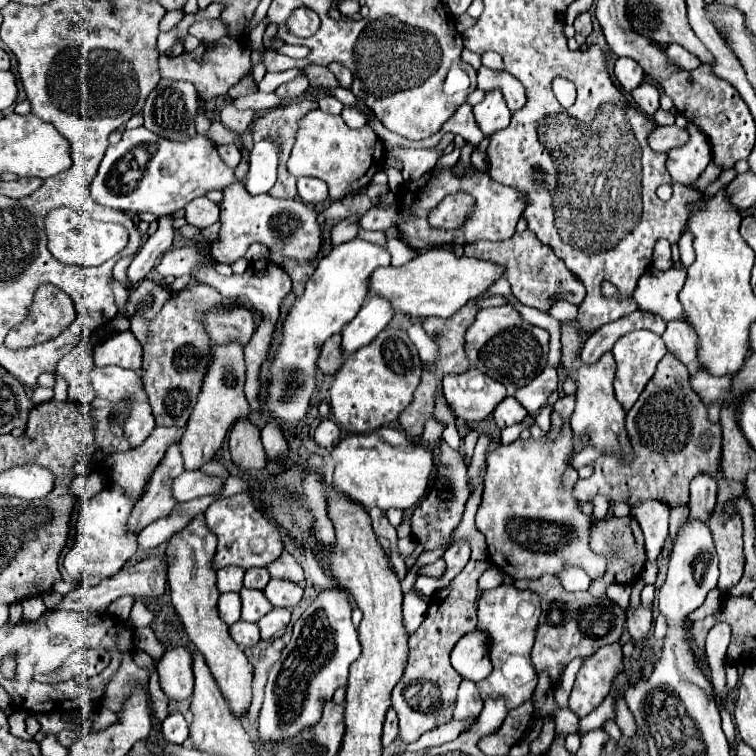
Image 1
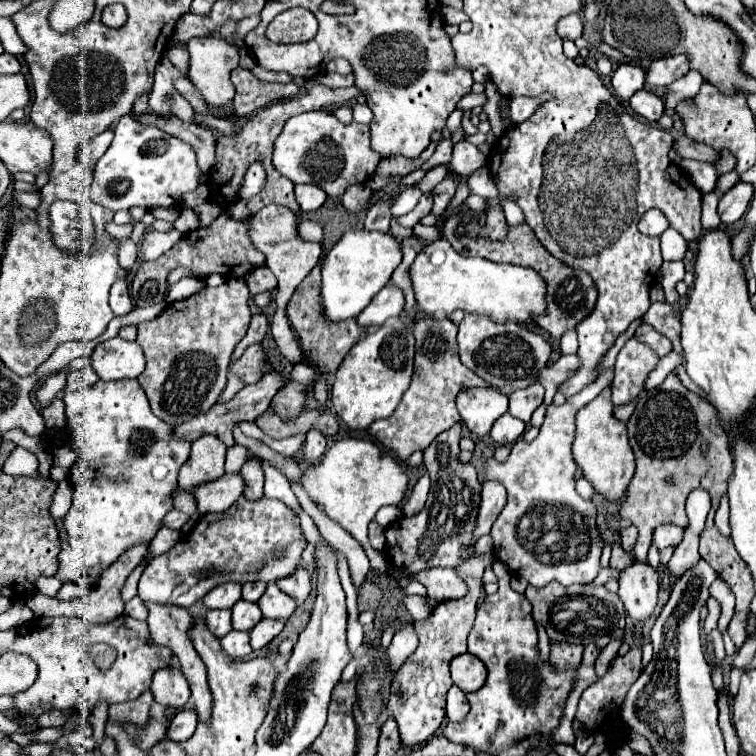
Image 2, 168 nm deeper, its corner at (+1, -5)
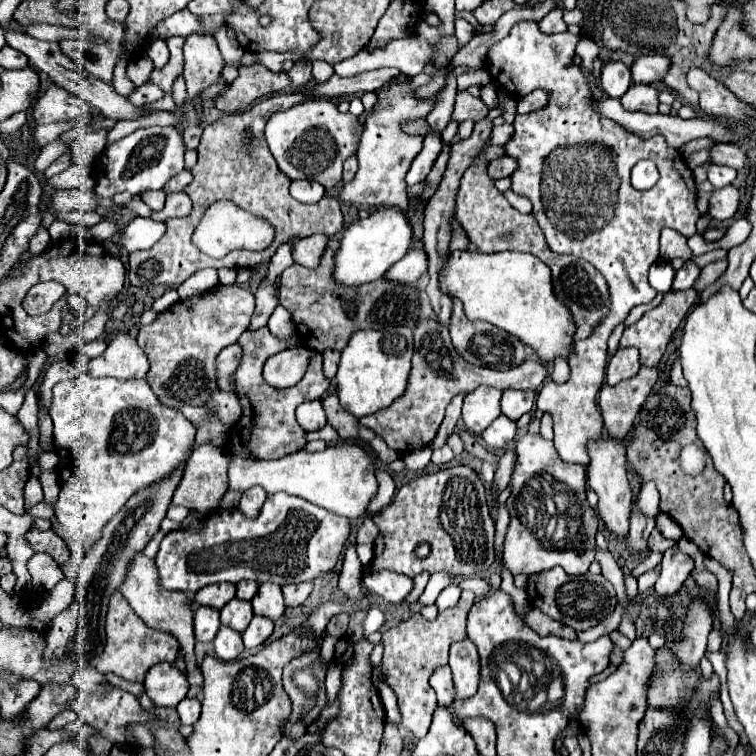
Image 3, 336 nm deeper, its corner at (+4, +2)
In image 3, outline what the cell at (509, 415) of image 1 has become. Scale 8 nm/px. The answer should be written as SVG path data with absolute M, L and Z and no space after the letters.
M500 415L492 425L484 429L482 439L488 445L488 449L502 449L514 439L514 435L516 435L516 421Z

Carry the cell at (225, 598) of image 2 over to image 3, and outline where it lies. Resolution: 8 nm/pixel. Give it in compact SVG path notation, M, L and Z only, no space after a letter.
M214 583L214 585L208 585L206 589L200 589L196 593L194 601L198 605L222 609L234 597L236 597L236 585L232 585L232 583Z

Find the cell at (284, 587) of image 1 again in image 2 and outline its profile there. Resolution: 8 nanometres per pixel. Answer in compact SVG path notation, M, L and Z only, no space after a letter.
M275 584L267 586L265 594L257 604L263 612L263 618L273 618L273 620L287 620L295 610L295 600L285 592L281 592Z

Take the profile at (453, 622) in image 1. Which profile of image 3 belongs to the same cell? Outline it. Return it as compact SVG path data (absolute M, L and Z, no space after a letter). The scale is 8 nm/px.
M462 593L458 605L452 609L440 611L434 621L428 621L420 613L414 613L410 619L382 633L382 641L384 641L382 667L386 673L386 681L392 685L398 697L398 711L402 715L400 725L418 739L424 737L424 733L428 731L434 711L438 707L436 693L430 687L428 679L436 671L436 667L448 665L450 645L466 639L466 615L472 603L474 603L474 593Z

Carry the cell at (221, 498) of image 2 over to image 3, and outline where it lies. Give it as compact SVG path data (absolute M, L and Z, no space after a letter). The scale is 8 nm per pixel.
M342 443L334 447L326 447L316 453L290 453L276 461L252 461L242 457L230 457L228 467L228 489L244 491L254 485L266 489L266 493L286 491L290 495L302 497L318 507L324 507L336 515L342 515L350 521L360 519L366 511L374 493L378 493L376 469L372 455L358 443Z

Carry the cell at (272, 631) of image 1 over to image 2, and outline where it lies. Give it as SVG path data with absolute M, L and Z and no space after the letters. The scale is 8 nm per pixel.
M263 618L253 630L251 630L251 648L259 650L263 646L267 646L281 630L283 630L283 622L281 620L269 620Z

